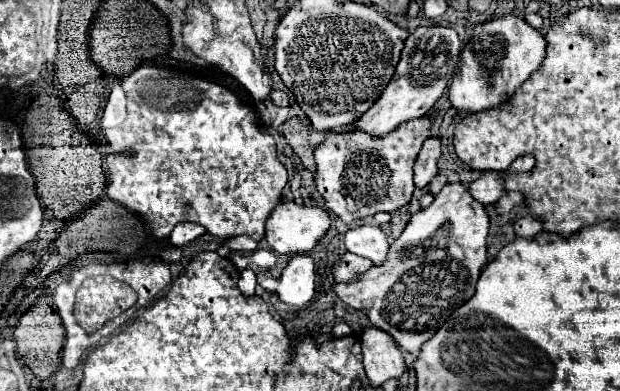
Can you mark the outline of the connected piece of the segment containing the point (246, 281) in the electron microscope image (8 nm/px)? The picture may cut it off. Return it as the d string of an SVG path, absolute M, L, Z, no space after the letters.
M247 267L241 271L241 277L239 277L239 289L243 295L251 297L255 295L255 285L257 285L257 279L255 279L255 273Z

